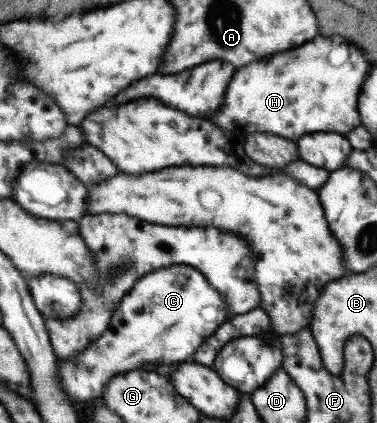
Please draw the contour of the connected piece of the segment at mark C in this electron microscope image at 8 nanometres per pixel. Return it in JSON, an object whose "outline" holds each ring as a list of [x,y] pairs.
{"outline":[[[172,264],[146,274],[138,280],[129,294],[124,296],[121,306],[114,313],[111,328],[101,339],[90,344],[81,356],[73,360],[59,359],[58,375],[62,390],[66,392],[66,396],[70,396],[71,402],[76,406],[94,402],[96,398],[102,400],[106,386],[118,374],[140,370],[146,364],[171,364],[189,360],[205,340],[233,315],[238,314],[232,314],[226,309],[226,301],[222,299],[222,295],[205,279],[199,269],[186,264]]]}

